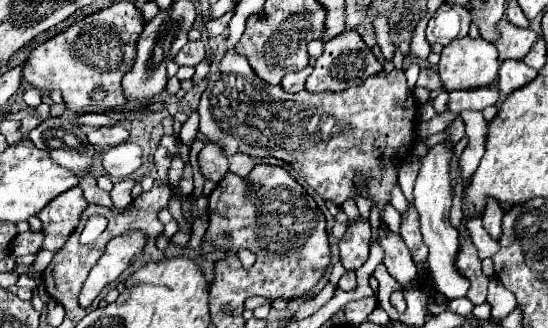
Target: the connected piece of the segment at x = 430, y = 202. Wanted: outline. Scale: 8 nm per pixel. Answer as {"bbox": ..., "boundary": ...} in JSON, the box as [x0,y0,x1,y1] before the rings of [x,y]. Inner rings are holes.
{"bbox":[414,116,468,298],"boundary":[[[460,116],[444,130],[446,140],[428,148],[428,154],[420,156],[420,174],[414,186],[414,206],[420,214],[420,232],[424,236],[424,244],[428,246],[428,264],[432,270],[432,276],[436,280],[436,288],[446,294],[446,298],[462,298],[468,292],[468,282],[460,274],[456,274],[454,258],[458,252],[458,232],[450,224],[450,206],[452,206],[452,180],[450,180],[450,162],[454,156],[454,146],[464,136],[464,124]]]}

